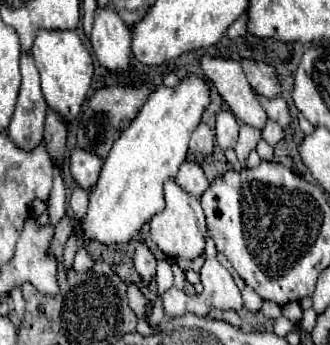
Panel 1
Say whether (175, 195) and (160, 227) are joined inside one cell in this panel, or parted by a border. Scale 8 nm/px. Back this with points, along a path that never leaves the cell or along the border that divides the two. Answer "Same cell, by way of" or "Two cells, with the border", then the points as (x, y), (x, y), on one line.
Same cell, by way of (176, 214)

